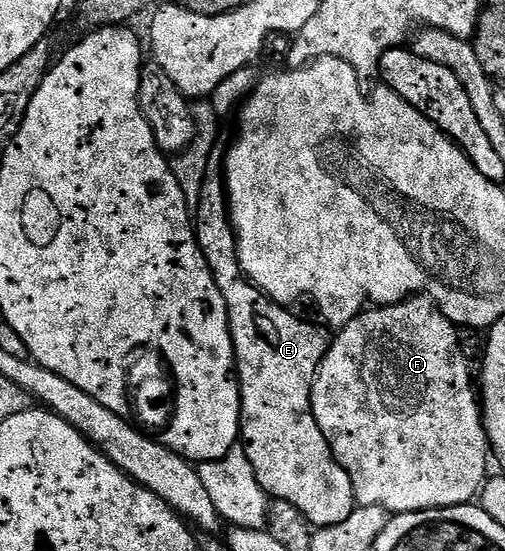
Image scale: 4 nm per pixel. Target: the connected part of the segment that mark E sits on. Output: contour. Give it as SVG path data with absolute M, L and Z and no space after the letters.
M212 161L208 165L208 173L204 177L204 189L200 189L200 205L198 210L193 212L192 218L194 235L204 253L204 261L208 261L208 269L228 309L230 336L234 342L236 378L238 390L242 393L240 446L246 451L248 461L252 461L256 481L260 481L260 485L266 490L270 499L288 501L288 505L296 505L296 509L304 513L311 527L317 529L340 525L340 521L348 521L348 517L356 506L354 486L350 480L350 474L336 461L324 433L320 433L320 425L316 425L316 417L312 413L310 400L314 378L332 342L331 328L326 325L317 327L314 323L305 323L304 320L297 319L290 312L293 310L268 298L243 273L238 260L234 229L230 226L224 167L221 162Z

